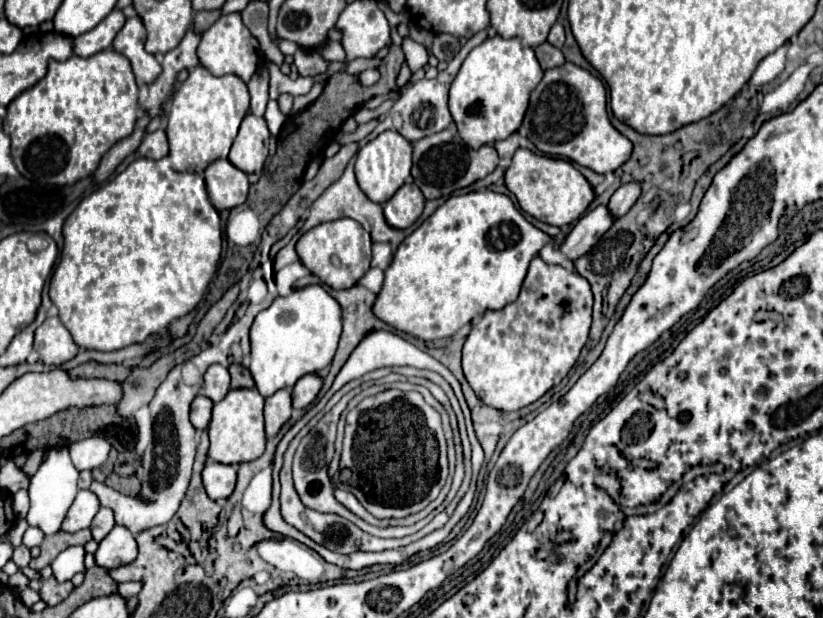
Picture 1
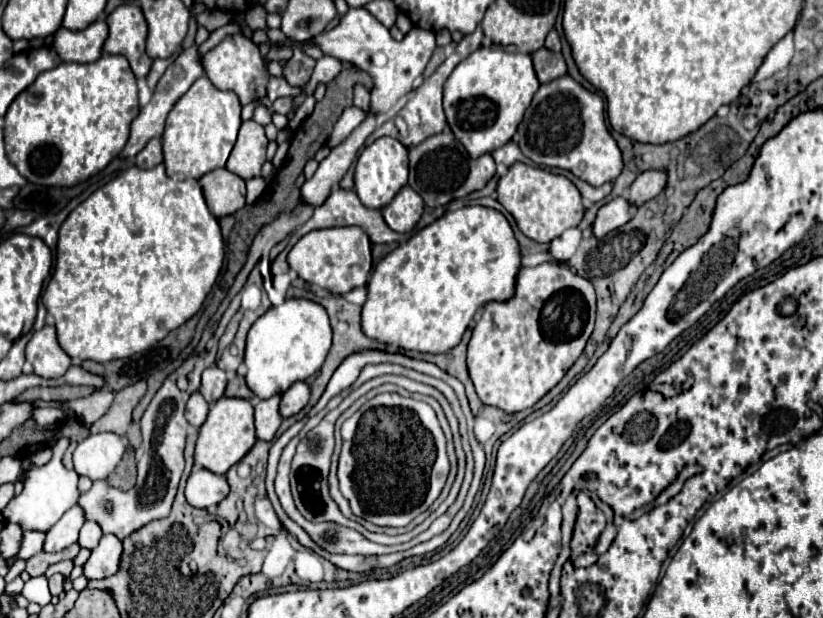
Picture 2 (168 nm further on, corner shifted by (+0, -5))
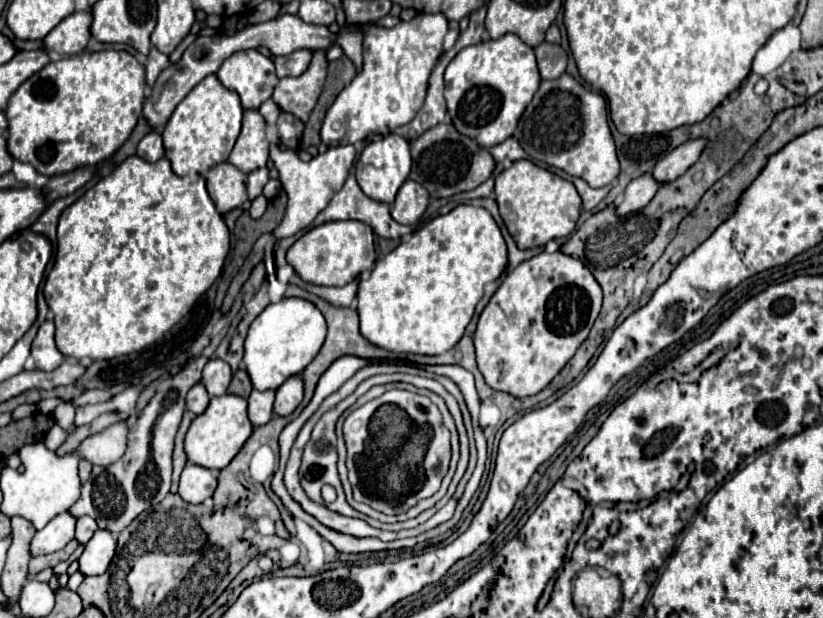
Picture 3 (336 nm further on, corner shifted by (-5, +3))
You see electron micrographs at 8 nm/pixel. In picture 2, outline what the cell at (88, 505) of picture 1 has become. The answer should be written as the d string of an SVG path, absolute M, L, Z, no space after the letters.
M74 505L72 509L68 509L62 519L46 533L46 541L44 541L44 551L46 553L56 553L66 549L68 545L78 541L78 531L84 525L84 511Z

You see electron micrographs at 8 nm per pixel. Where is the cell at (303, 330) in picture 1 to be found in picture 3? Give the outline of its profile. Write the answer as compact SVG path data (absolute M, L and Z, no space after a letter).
M287 297L279 303L271 303L251 323L245 339L245 365L257 391L277 389L291 375L303 373L303 369L317 357L327 337L327 321L323 313L307 299Z

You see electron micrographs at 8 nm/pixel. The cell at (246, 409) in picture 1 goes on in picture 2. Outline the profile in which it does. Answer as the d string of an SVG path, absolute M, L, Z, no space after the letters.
M220 397L220 401L210 405L208 417L198 431L196 449L194 449L194 465L200 465L216 475L224 475L234 463L238 463L256 443L254 431L254 407L246 399L230 399Z

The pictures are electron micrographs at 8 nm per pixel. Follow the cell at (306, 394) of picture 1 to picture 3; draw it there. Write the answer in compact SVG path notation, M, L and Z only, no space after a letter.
M293 375L289 377L289 381L285 381L285 385L277 389L273 409L277 415L291 415L301 401L303 401L303 379L299 375Z

